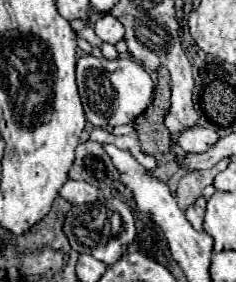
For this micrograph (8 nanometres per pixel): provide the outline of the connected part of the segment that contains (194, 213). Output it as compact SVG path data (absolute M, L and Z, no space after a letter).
M191 205L191 207L185 211L185 215L187 215L189 223L191 223L197 231L203 231L203 215L205 215L205 211L203 211L199 205Z

